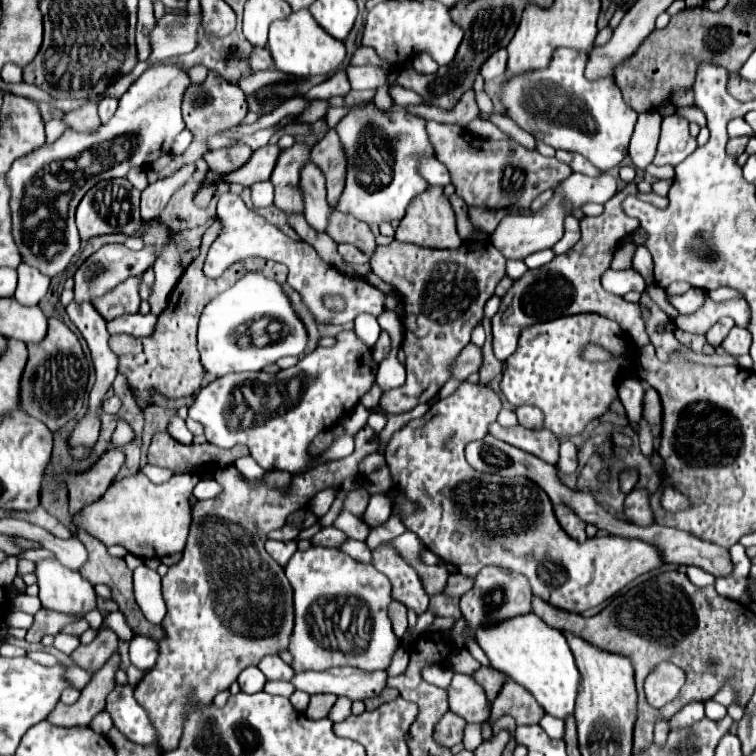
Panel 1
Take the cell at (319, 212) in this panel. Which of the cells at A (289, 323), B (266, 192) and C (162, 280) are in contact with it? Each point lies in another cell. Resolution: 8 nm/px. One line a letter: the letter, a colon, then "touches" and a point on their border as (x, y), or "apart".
A: apart
B: apart
C: apart

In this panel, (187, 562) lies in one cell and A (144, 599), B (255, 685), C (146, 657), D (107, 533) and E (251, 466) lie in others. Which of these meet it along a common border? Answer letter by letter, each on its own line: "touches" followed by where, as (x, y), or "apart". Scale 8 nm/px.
A: touches (163, 600)
B: touches (245, 668)
C: touches (157, 655)
D: touches (187, 531)
E: touches (237, 470)

